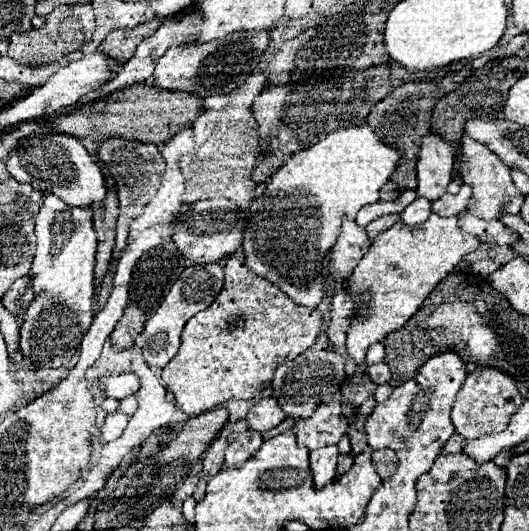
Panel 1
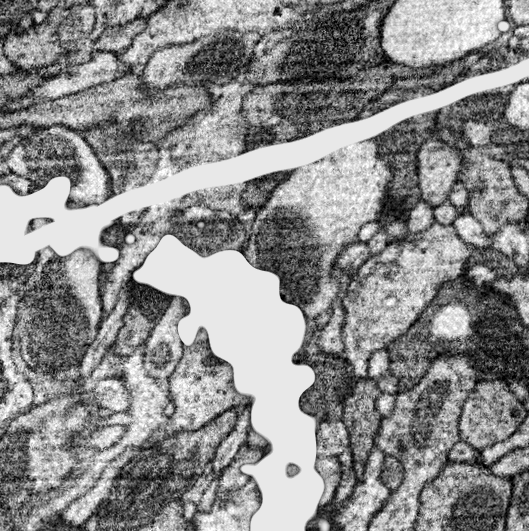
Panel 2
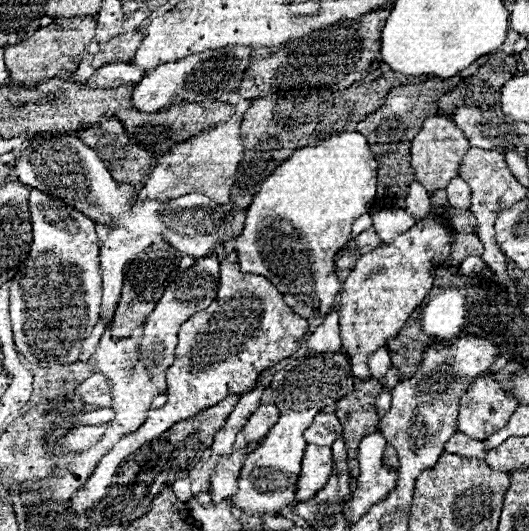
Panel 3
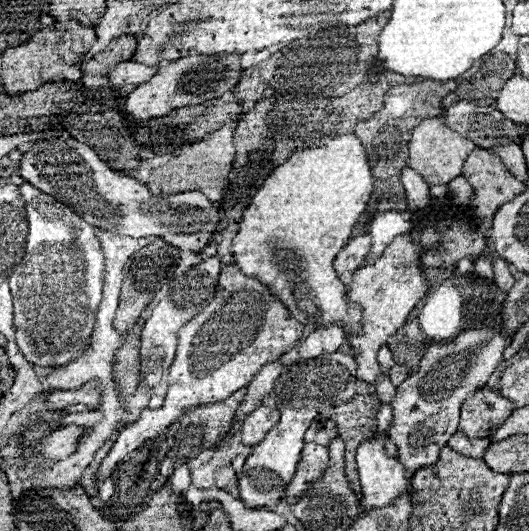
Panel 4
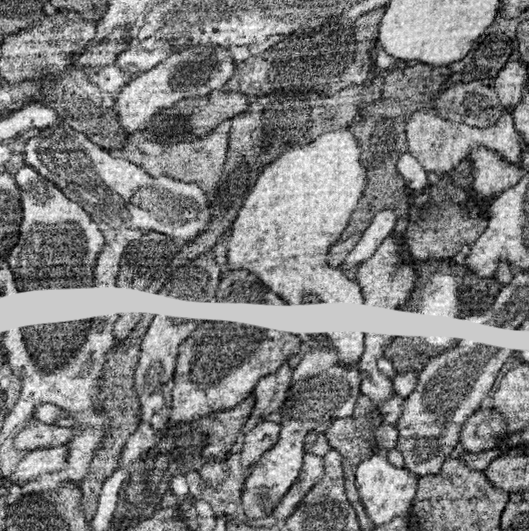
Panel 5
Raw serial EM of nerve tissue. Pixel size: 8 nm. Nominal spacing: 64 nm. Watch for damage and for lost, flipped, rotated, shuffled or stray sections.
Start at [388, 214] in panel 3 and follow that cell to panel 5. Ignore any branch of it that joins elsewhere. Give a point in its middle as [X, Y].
[384, 223]

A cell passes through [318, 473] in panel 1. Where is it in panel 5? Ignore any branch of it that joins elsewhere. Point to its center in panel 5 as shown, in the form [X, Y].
[313, 471]

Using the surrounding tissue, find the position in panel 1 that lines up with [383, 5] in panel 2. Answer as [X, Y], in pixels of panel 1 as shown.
[384, 8]

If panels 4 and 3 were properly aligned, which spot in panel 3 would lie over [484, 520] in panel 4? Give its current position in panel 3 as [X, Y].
[484, 520]

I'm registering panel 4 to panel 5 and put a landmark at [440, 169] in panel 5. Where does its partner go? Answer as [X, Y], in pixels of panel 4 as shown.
[440, 178]

